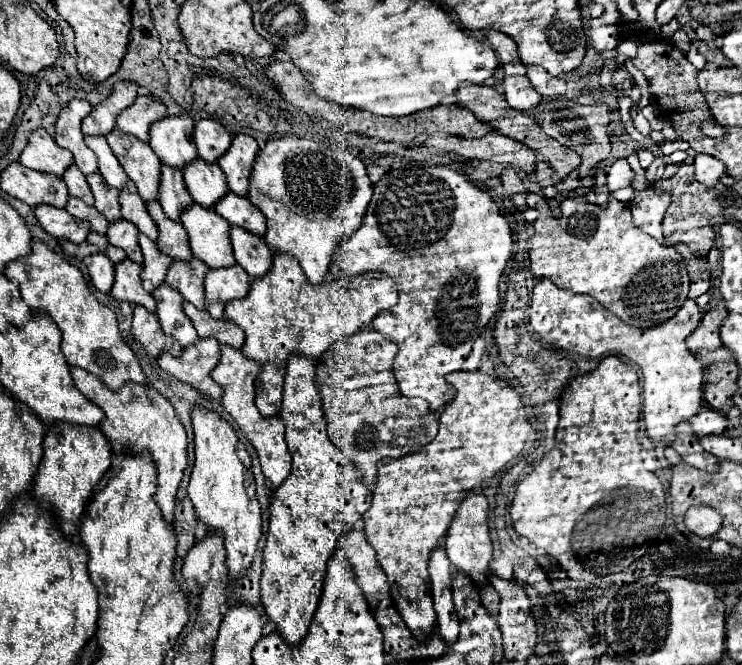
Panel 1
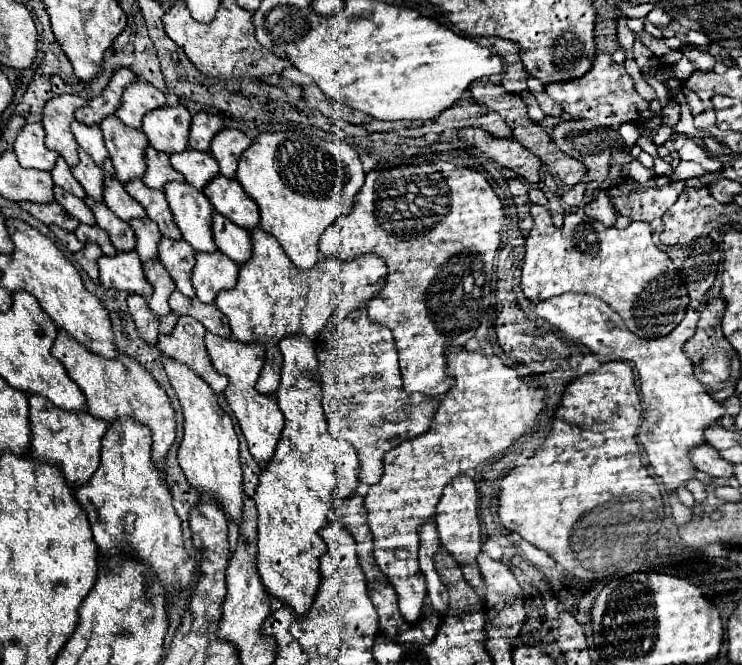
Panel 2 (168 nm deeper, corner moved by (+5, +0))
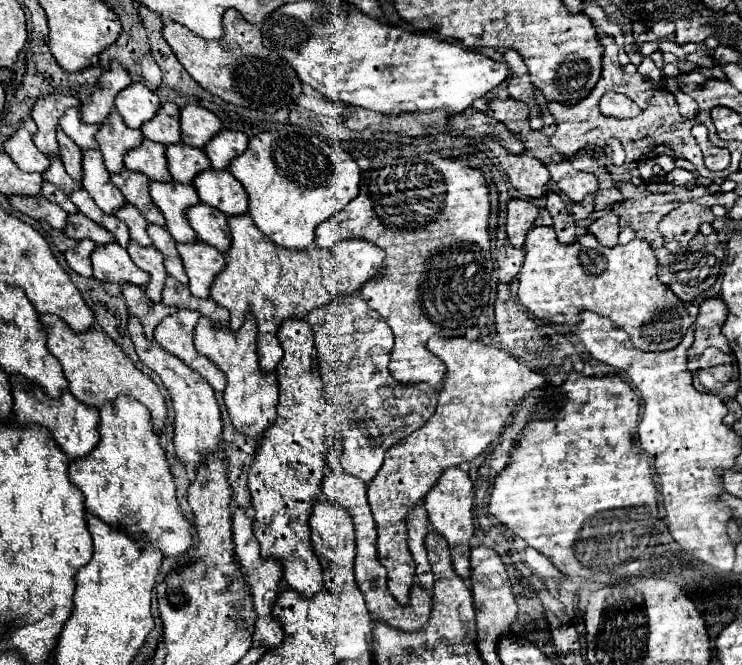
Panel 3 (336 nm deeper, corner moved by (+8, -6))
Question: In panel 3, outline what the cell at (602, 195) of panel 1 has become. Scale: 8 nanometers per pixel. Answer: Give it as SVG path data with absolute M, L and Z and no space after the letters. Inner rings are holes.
M607 210L601 218L593 220L589 224L589 232L599 240L603 246L617 246L617 234L619 234L619 216L613 210Z

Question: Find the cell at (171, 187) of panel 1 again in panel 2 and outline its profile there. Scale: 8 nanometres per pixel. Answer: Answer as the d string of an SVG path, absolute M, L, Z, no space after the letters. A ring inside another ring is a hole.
M148 146L146 148L146 172L142 176L142 182L148 188L162 188L166 182L170 180L178 180L182 182L182 174L178 174L172 166L170 166L170 158L168 154Z

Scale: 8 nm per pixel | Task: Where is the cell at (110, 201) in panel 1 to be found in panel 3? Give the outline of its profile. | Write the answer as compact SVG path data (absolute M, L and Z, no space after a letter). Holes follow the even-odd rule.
M59 128L59 134L57 134L57 140L59 140L59 148L61 148L61 160L65 164L65 170L67 174L77 180L77 184L81 184L83 180L83 152L79 150L79 146L67 138L67 134Z

